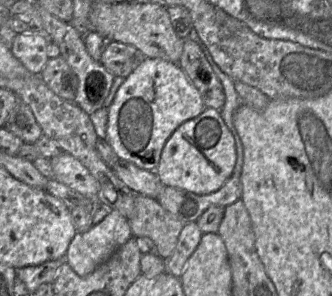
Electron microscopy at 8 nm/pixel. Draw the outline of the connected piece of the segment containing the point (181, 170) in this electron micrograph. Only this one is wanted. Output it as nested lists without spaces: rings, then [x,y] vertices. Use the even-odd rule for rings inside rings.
[[[206,107],[200,115],[185,121],[172,133],[162,149],[155,172],[164,186],[186,190],[197,195],[207,195],[220,189],[232,176],[235,163],[236,147],[232,133],[219,111]]]

